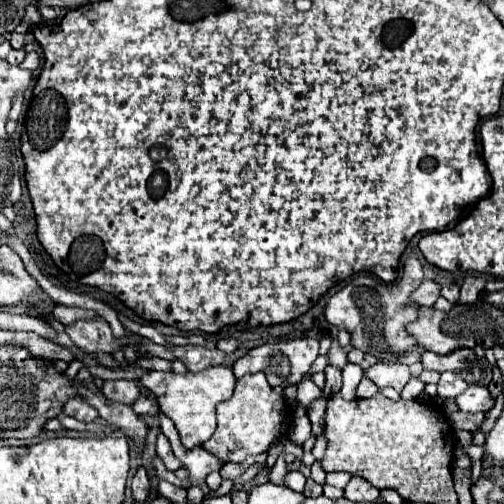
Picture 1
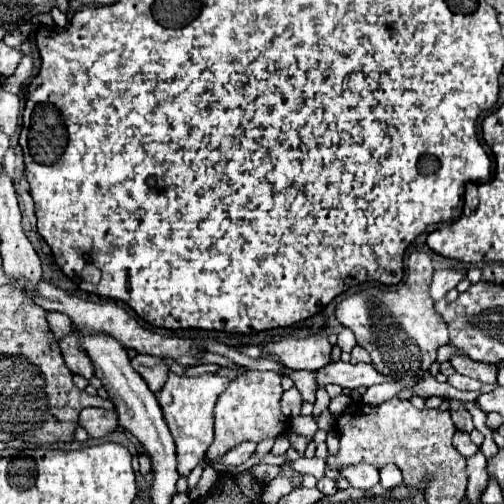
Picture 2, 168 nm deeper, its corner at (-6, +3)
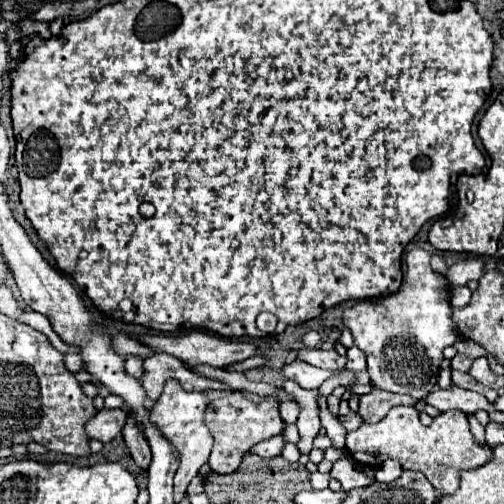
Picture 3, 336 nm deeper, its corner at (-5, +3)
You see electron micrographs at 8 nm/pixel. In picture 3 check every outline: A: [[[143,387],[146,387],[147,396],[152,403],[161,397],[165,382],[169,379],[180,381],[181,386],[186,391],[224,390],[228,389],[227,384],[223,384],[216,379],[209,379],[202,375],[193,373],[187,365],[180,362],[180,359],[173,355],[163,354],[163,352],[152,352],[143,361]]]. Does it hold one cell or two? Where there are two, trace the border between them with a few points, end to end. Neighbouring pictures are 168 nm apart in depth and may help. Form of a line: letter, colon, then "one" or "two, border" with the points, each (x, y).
A: one

